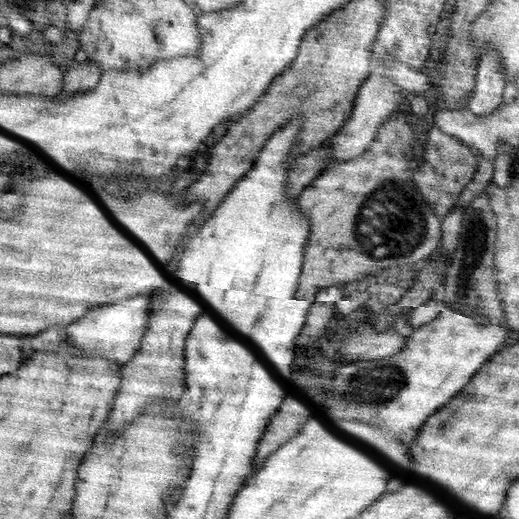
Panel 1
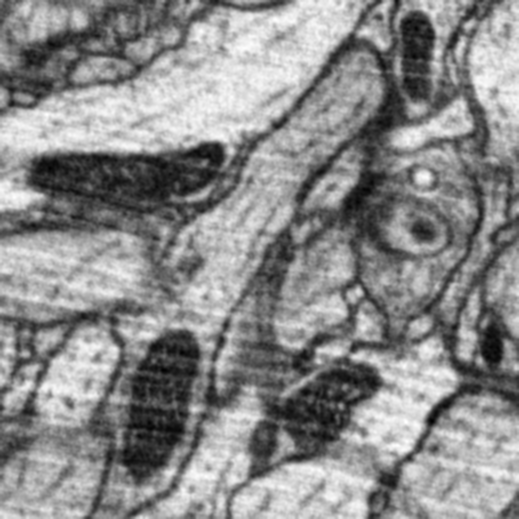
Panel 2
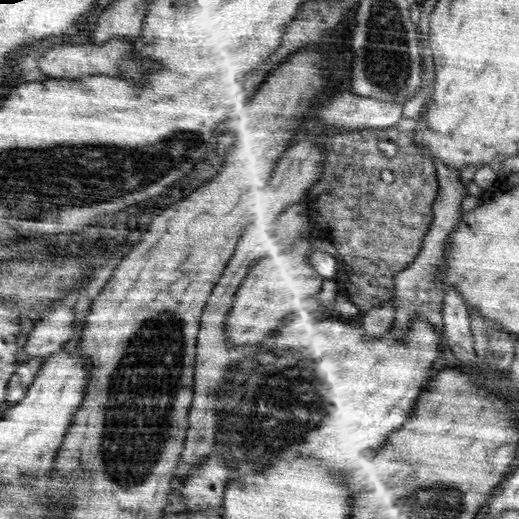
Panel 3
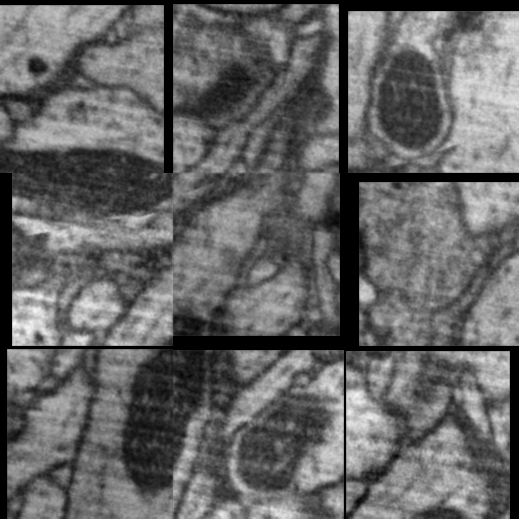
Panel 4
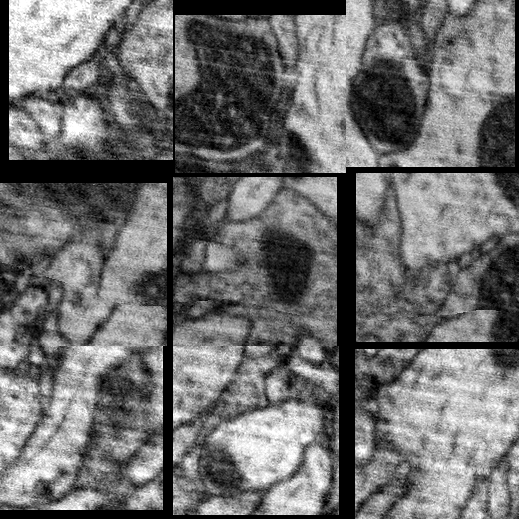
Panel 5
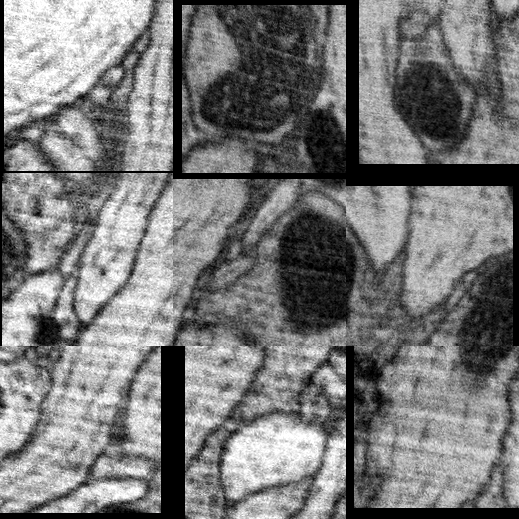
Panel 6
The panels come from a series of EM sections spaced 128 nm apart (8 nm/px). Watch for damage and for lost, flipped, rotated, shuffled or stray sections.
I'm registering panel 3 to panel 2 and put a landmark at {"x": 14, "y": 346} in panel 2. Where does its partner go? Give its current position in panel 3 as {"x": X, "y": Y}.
{"x": 0, "y": 360}

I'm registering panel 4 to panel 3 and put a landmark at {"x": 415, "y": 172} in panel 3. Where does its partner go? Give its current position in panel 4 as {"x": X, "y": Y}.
{"x": 469, "y": 205}

